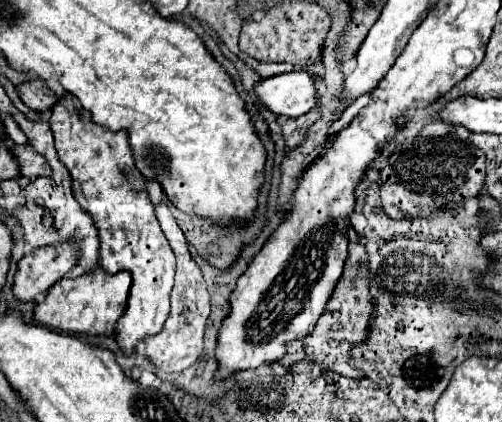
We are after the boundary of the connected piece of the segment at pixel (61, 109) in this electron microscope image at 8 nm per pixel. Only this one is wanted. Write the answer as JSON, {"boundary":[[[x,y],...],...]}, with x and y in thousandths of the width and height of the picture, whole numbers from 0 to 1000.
{"boundary":[[[145,225],[122,235],[106,254],[98,291],[110,320],[118,377],[145,419],[145,462],[157,486],[173,495],[197,543],[201,633],[213,647],[265,647],[253,737],[229,775],[237,822],[261,836],[285,799],[309,794],[337,746],[337,694],[349,652],[345,595],[337,590],[337,576],[313,528],[289,424],[265,391],[253,315],[225,315],[201,296],[189,296],[181,268],[173,268]]]}

